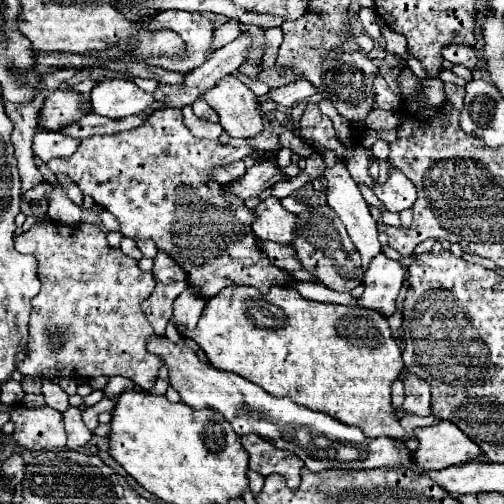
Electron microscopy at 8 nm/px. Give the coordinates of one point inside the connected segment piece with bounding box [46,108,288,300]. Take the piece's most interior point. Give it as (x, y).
(153, 179)

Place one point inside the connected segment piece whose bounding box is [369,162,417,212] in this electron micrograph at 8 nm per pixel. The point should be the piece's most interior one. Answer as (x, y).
(397, 194)

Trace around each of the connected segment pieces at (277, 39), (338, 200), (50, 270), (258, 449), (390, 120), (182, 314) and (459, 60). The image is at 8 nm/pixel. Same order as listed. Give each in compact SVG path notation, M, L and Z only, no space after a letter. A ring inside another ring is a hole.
M280 28L266 30L266 48L264 48L264 58L262 58L264 66L274 66L280 44L282 44L282 30Z
M320 152L320 156L324 158L326 162L326 172L324 172L324 178L328 180L328 190L326 190L326 196L328 196L328 206L340 216L340 220L344 222L352 242L356 244L360 256L362 256L362 268L368 268L368 262L380 252L380 242L378 242L378 232L376 232L376 222L374 218L370 216L370 210L368 210L368 204L366 200L362 198L356 182L352 180L352 176L348 176L348 170L344 168L344 164L340 164L340 160L336 160L336 152Z
M40 218L28 232L14 238L16 250L32 254L38 262L38 280L42 284L38 296L32 300L32 312L28 322L28 356L16 364L16 370L24 376L56 378L62 372L74 374L74 378L96 376L124 376L138 384L142 390L152 390L158 378L158 370L164 364L160 356L146 350L146 340L154 334L140 304L152 294L152 272L138 268L138 262L126 256L120 248L108 246L106 234L90 222L60 224L48 218ZM54 336L60 336L60 344L54 344Z
M244 434L242 446L250 454L250 470L268 476L268 474L280 474L286 478L288 488L298 488L300 484L300 470L304 468L302 460L288 450L280 450L272 446L268 440L262 440L256 434Z
M374 108L374 110L368 112L368 118L364 120L364 124L368 124L370 130L382 132L382 130L392 130L392 128L396 128L398 120L400 120L400 118L398 118L394 112Z
M186 288L174 300L174 314L172 314L174 324L182 324L186 328L194 328L204 306L206 306L204 300L200 300L200 296L196 296L196 292L192 292L190 288Z
M448 44L448 48L444 48L444 60L452 64L462 64L466 68L474 68L478 62L474 48L462 44Z

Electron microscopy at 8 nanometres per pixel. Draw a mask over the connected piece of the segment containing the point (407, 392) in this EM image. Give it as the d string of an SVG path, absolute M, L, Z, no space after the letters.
M408 368L402 370L404 382L404 410L418 416L430 416L430 388L418 376L412 376Z

